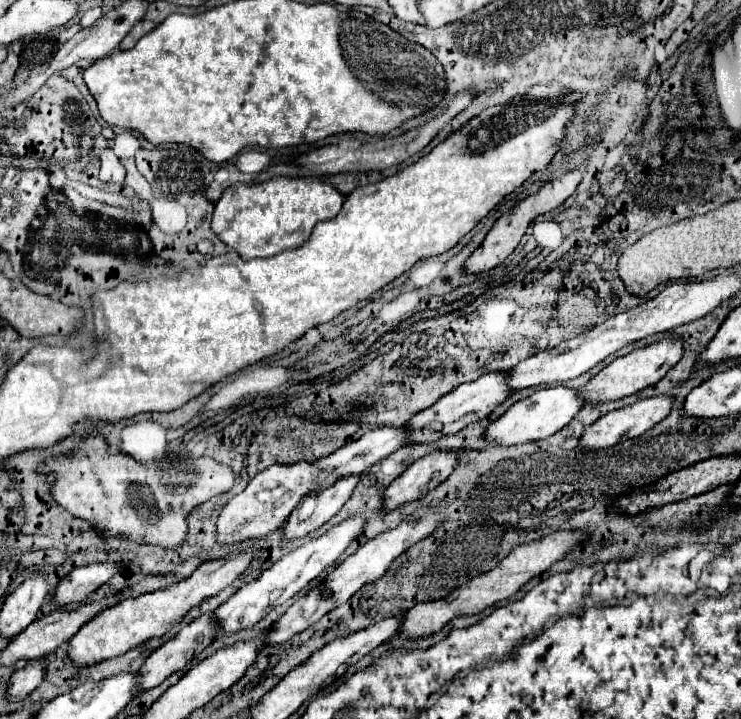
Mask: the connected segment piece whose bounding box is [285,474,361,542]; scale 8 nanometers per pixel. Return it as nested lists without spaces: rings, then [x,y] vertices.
[[[361,474],[343,476],[343,478],[337,478],[337,482],[333,482],[327,490],[309,492],[307,496],[303,496],[303,500],[295,506],[295,510],[291,512],[291,516],[287,520],[285,542],[293,540],[293,538],[301,538],[309,532],[317,530],[333,514],[337,514],[337,510],[349,500],[359,478],[361,478]]]

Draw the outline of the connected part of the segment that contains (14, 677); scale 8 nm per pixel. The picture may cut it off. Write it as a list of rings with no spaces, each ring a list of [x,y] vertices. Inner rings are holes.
[[[35,658],[29,660],[29,664],[21,670],[15,670],[11,674],[11,680],[7,682],[7,694],[11,700],[23,700],[29,692],[33,692],[45,678],[47,672],[47,660]]]

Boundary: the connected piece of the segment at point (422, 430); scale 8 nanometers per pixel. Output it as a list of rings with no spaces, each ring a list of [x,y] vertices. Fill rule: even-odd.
[[[489,372],[483,374],[481,378],[473,380],[473,382],[465,382],[461,386],[457,386],[453,392],[445,394],[443,398],[439,398],[431,408],[415,414],[413,420],[413,428],[419,428],[419,434],[413,432],[413,438],[409,438],[409,442],[433,442],[437,440],[441,434],[451,434],[457,432],[461,428],[465,428],[471,422],[483,420],[487,418],[501,402],[505,402],[511,396],[511,388],[509,388],[509,374],[507,372]],[[439,422],[441,424],[441,432],[431,430],[431,424]]]

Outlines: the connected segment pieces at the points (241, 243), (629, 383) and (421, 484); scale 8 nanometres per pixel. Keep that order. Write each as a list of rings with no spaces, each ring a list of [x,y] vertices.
[[[275,176],[267,182],[257,182],[257,184],[237,182],[237,184],[231,184],[229,188],[225,188],[219,202],[215,204],[211,228],[219,236],[221,242],[225,242],[229,248],[239,252],[245,260],[267,258],[267,256],[275,256],[287,248],[297,248],[299,244],[303,244],[307,240],[307,236],[311,234],[313,226],[321,220],[335,218],[341,212],[341,206],[343,206],[341,192],[335,190],[329,182],[325,182],[321,178]]]
[[[665,338],[665,340],[653,342],[645,348],[635,348],[633,352],[629,352],[621,358],[615,358],[587,386],[579,388],[585,394],[585,404],[601,404],[601,402],[609,402],[609,400],[619,400],[623,396],[635,394],[635,392],[659,382],[669,372],[669,368],[673,368],[681,360],[683,348],[685,348],[683,338]]]
[[[435,450],[413,462],[397,480],[385,490],[385,510],[423,498],[429,490],[439,486],[459,464],[457,450]]]

